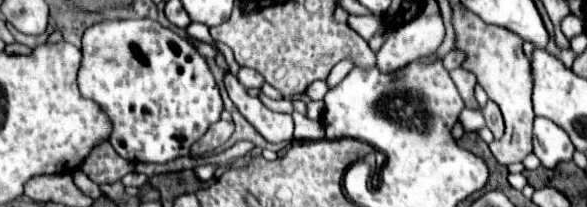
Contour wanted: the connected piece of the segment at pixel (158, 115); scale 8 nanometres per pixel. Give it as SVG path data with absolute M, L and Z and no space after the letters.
M106 19L88 27L82 37L78 87L82 97L100 103L100 107L110 115L114 123L110 143L120 157L132 163L168 163L176 157L190 155L192 145L206 135L224 109L218 85L206 59L190 41L154 19Z

